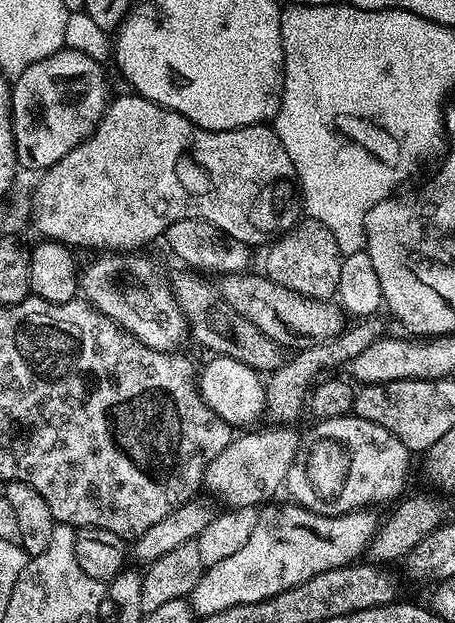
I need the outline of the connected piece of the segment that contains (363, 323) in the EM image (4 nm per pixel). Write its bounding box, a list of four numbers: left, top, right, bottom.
[265,315,387,423]

